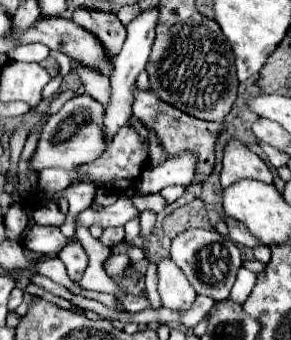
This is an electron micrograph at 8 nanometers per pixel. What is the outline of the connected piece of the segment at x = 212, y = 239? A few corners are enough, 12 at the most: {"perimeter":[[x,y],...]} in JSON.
{"perimeter":[[186,229],[170,257],[196,293],[228,297],[240,249],[220,233]]}

